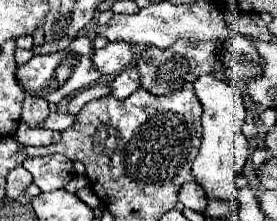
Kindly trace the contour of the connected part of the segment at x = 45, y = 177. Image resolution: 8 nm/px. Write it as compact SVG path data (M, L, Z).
M48 154L42 158L26 158L24 168L34 176L34 184L42 192L60 190L74 178L72 162L64 154Z

